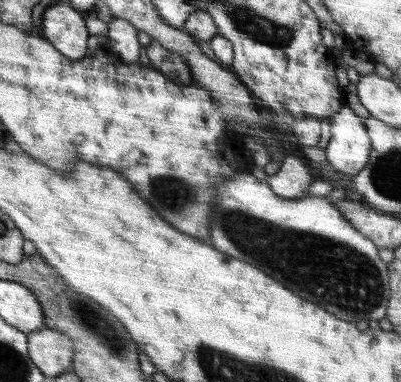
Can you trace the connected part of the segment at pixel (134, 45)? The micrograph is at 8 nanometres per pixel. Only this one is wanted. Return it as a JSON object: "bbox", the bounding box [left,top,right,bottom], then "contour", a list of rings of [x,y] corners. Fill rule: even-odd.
{"bbox":[106,17,145,63],"contour":[[[115,17],[108,24],[106,36],[109,39],[110,54],[115,54],[123,62],[134,63],[139,61],[141,47],[145,40],[140,32],[133,28],[127,20]]]}

